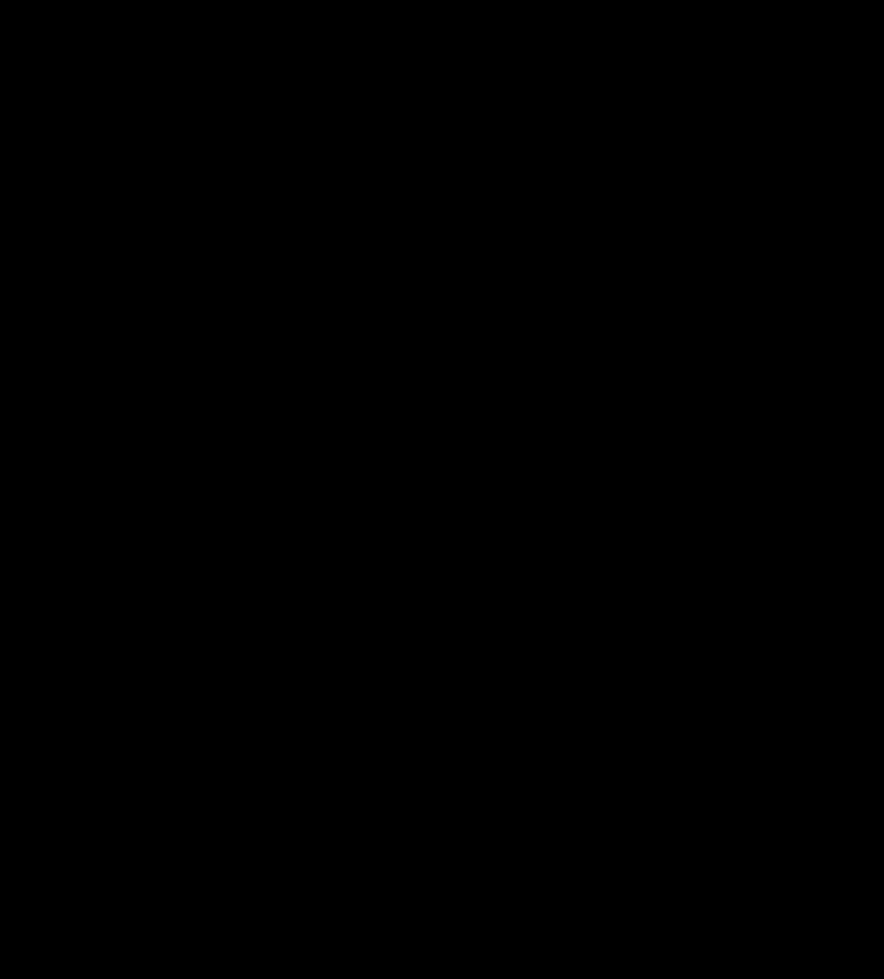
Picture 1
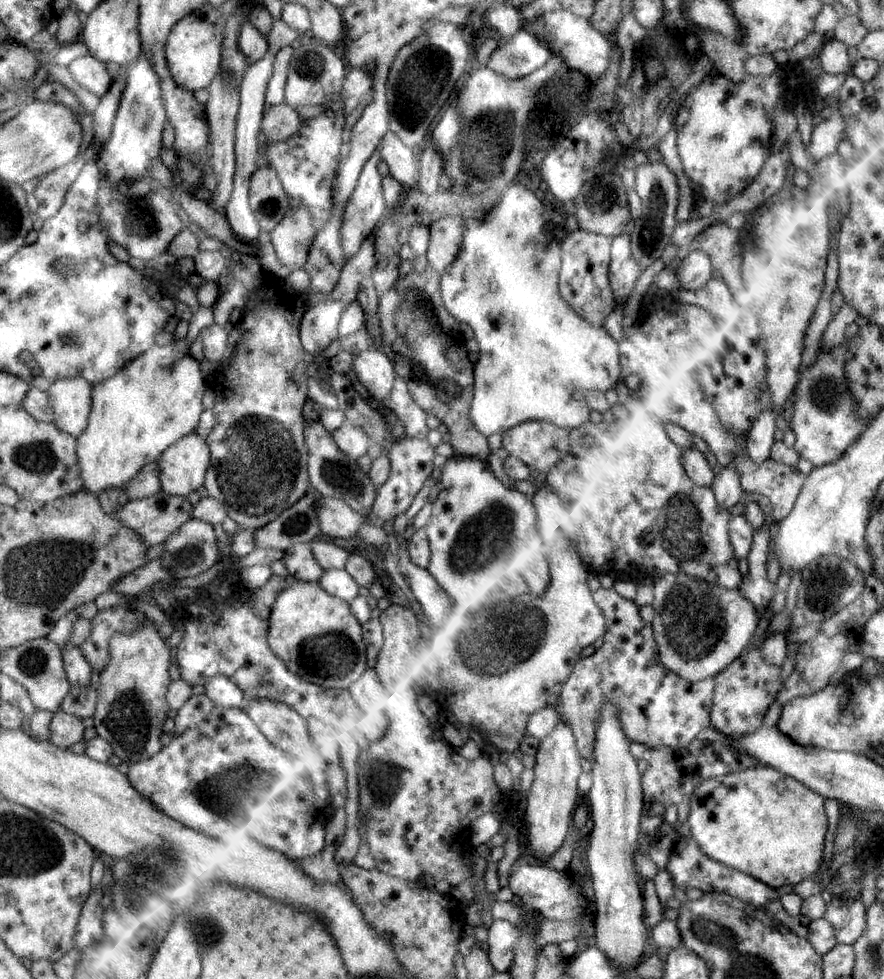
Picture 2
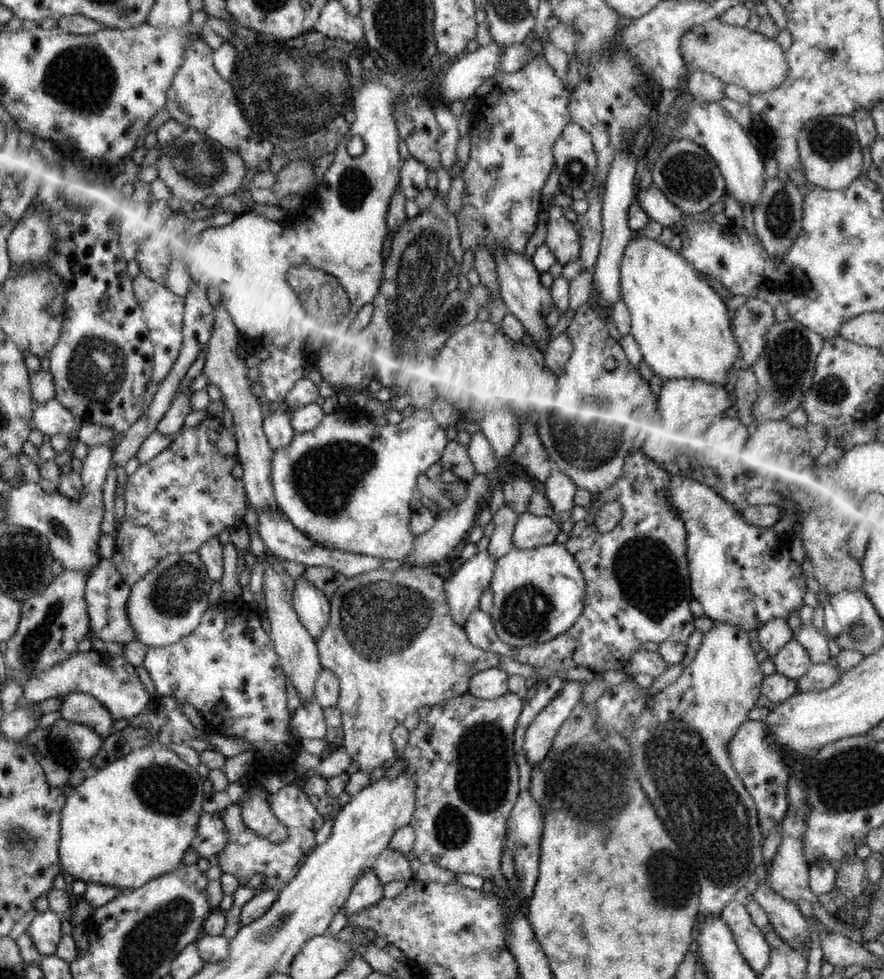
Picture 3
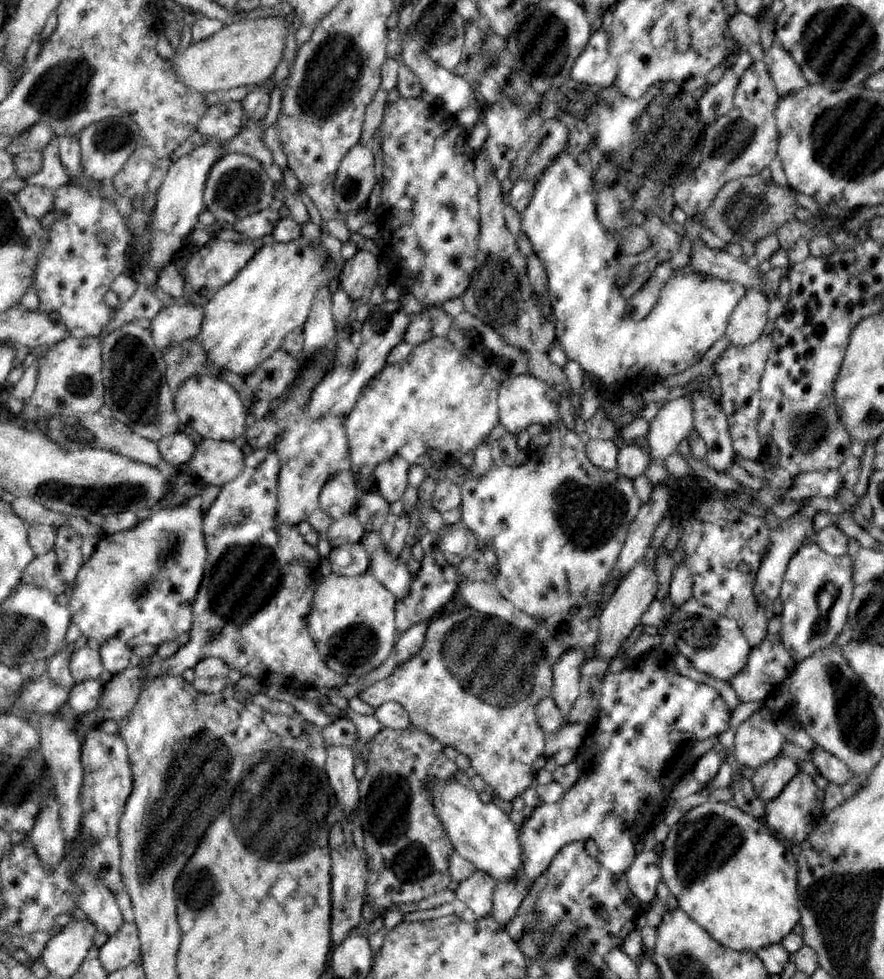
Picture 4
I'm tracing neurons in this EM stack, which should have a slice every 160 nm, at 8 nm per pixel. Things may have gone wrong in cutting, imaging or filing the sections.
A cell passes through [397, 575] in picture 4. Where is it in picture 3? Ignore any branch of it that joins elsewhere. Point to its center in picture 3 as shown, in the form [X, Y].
[461, 591]

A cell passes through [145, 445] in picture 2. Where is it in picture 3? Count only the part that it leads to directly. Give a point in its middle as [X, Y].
[681, 324]

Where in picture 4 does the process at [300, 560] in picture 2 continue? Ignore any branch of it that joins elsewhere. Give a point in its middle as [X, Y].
[340, 495]

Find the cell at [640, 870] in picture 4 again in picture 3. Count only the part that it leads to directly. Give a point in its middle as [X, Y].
[210, 836]

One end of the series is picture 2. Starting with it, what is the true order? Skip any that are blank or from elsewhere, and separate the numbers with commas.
2, 3, 4

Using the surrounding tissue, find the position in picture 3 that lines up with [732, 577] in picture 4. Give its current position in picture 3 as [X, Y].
[160, 530]

